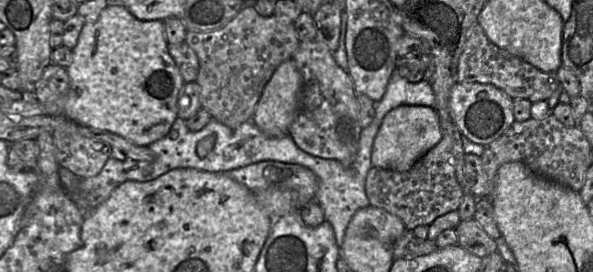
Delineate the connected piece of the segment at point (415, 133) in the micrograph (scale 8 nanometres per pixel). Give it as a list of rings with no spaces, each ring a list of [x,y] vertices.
[[[421,105],[398,106],[384,116],[374,139],[371,165],[372,167],[406,172],[441,138],[442,130],[439,115],[434,107]]]

